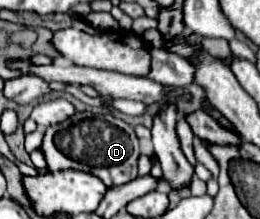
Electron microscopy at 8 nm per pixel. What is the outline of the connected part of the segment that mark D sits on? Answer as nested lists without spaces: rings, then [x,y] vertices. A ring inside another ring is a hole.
[[[75,113],[69,121],[51,125],[45,129],[45,139],[41,145],[49,171],[57,169],[79,169],[97,175],[107,187],[123,185],[137,177],[137,159],[139,159],[139,141],[131,125],[113,117],[111,113],[87,117]]]

